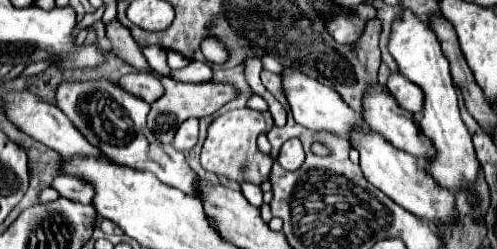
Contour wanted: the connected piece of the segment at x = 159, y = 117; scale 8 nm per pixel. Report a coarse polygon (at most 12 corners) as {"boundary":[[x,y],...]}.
{"boundary":[[161,78],[147,128],[161,144],[233,100],[231,84]]}

